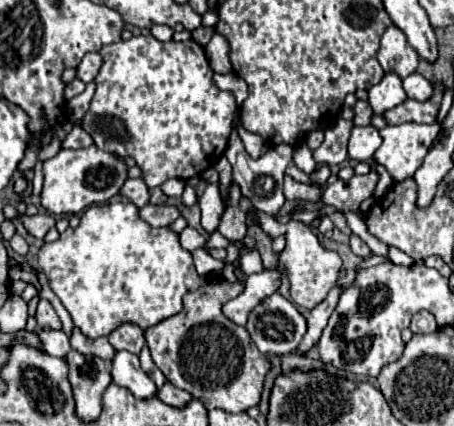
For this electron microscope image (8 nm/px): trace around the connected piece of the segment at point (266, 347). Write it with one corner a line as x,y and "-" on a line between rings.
278,292
272,294
270,298
266,298
264,302
260,302
250,318
248,318
248,324
246,324
254,344
258,346
260,352
264,354
276,354
276,356
282,356
282,354
288,354
288,352
294,352
302,340
302,336
306,334
306,320
304,316
296,310
296,306
292,302
288,302
284,296
280,296

